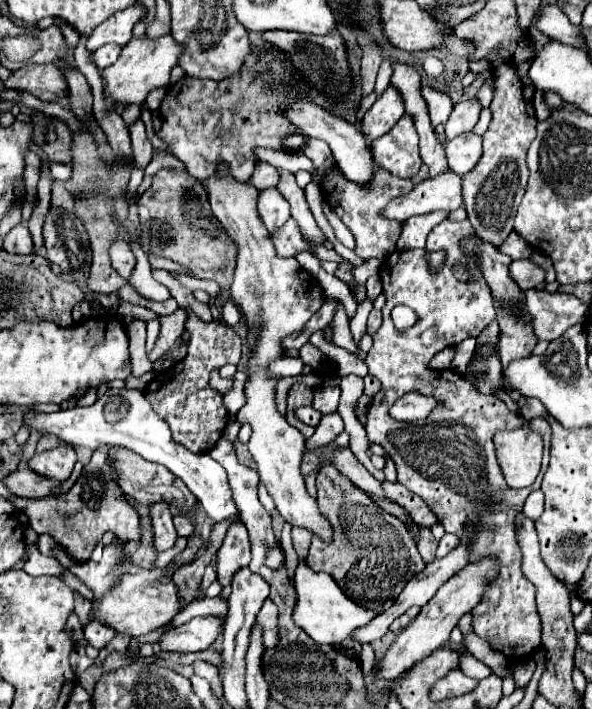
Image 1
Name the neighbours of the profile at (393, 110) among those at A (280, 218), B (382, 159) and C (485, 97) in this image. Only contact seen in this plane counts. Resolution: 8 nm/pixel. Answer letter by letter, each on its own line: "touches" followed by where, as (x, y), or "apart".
A: apart
B: touches (389, 129)
C: apart

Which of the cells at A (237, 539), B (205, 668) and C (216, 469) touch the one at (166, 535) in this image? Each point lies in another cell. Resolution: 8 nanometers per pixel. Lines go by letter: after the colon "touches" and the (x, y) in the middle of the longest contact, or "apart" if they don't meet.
A: apart
B: apart
C: apart

